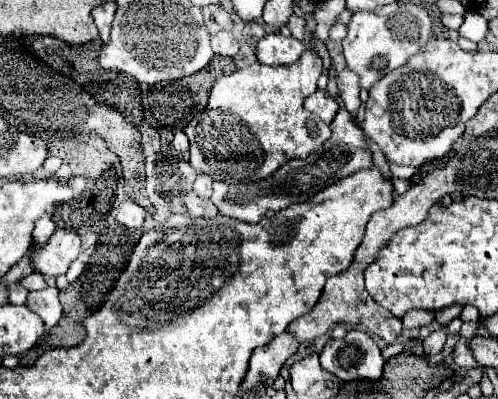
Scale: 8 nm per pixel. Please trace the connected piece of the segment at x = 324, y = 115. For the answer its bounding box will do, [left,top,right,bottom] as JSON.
[305,90,339,124]

